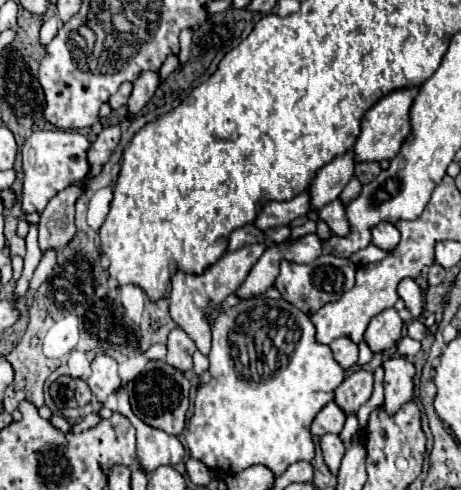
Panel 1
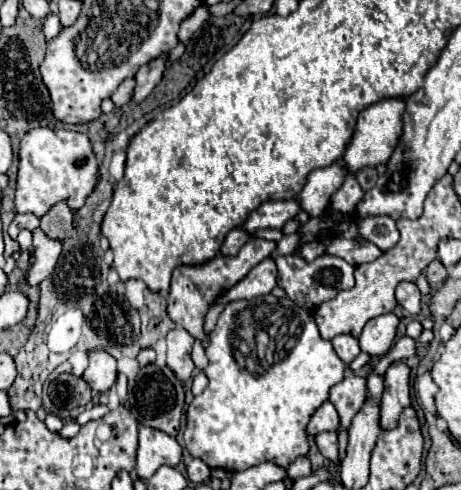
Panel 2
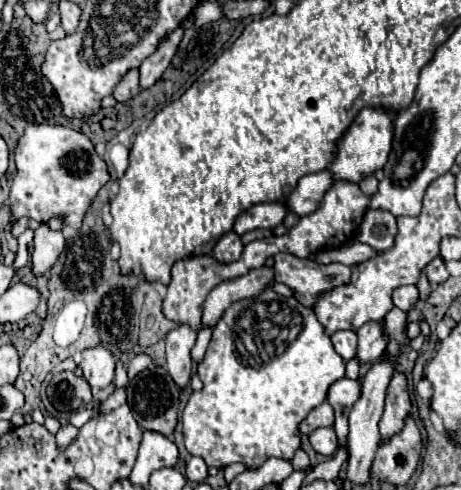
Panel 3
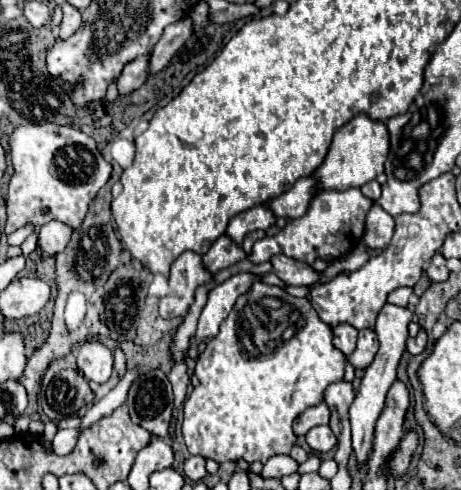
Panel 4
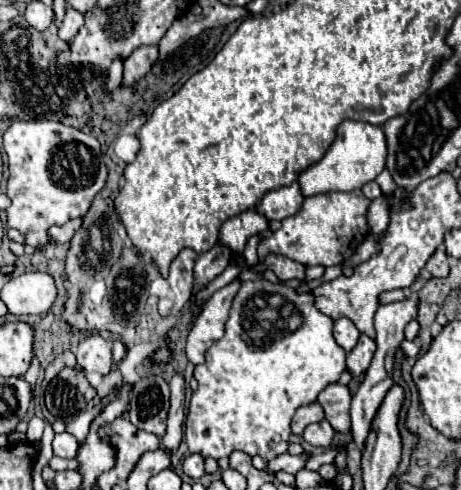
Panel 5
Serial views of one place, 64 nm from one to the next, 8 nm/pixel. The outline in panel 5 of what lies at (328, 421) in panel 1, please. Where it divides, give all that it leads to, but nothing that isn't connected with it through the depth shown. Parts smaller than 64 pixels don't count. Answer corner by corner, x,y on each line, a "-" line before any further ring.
318,402
308,404
308,406
302,406
302,408
296,410
296,414
294,414
294,418
292,418
292,434
302,436
304,428
306,428
308,424
316,424
316,422
320,422
320,420
324,420
324,410
320,408

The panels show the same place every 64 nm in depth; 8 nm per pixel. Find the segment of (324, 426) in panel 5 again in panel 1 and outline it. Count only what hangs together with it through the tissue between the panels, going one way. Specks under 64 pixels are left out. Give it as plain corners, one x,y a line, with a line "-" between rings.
324,434
320,446
322,446
322,452
324,452
324,462
328,464
330,472
332,472
332,474
338,474
340,462
342,462
344,452
346,452
342,440
340,440
336,434

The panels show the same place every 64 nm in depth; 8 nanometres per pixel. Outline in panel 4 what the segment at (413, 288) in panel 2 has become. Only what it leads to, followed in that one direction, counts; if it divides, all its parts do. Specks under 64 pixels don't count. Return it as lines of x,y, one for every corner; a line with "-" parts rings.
396,288
394,292
388,294
388,302
390,304
396,304
396,306
408,306
410,302
410,296
412,296
412,288

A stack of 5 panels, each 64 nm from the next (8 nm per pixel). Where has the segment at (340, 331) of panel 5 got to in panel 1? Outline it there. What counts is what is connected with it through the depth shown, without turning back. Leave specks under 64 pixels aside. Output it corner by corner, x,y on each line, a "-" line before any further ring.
338,338
330,344
334,360
342,366
342,370
350,370
358,362
358,346
348,338

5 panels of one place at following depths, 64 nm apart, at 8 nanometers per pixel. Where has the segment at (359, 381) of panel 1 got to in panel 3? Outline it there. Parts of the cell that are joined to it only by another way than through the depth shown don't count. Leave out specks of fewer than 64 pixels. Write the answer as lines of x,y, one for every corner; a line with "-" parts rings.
342,378
334,382
328,390
328,402
334,408
336,422
334,422
334,432
338,434
338,442
346,444
346,434
348,434
348,412
352,410
352,404
360,398
360,380
350,380

